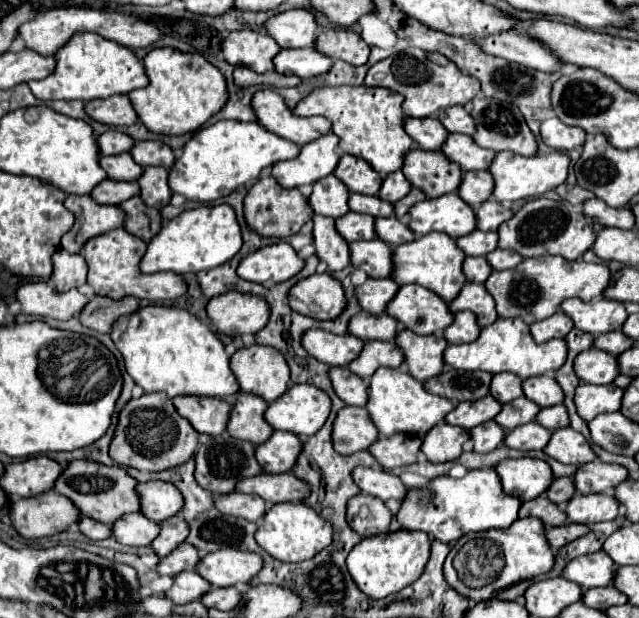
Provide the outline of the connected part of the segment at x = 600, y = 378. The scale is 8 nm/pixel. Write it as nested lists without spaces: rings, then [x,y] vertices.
[[[598,348],[580,352],[574,360],[574,370],[578,378],[588,384],[612,384],[620,374],[618,356]]]

